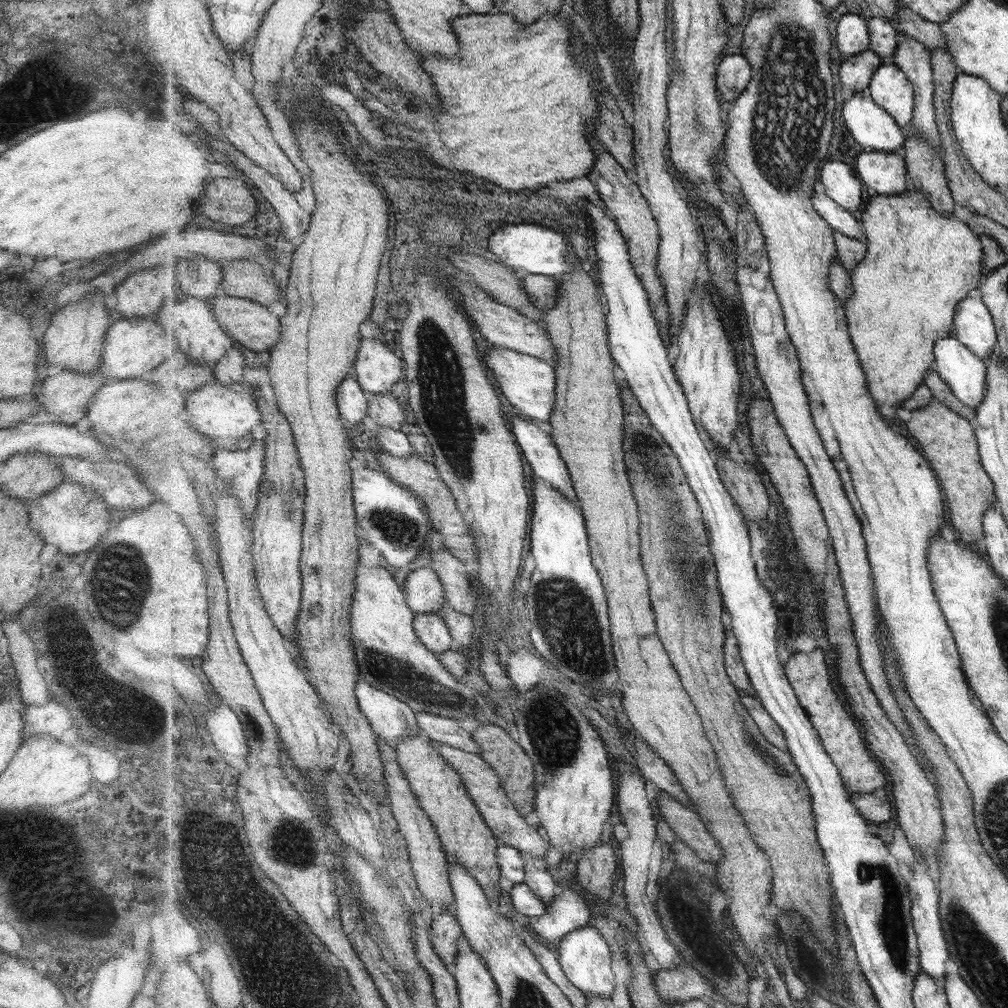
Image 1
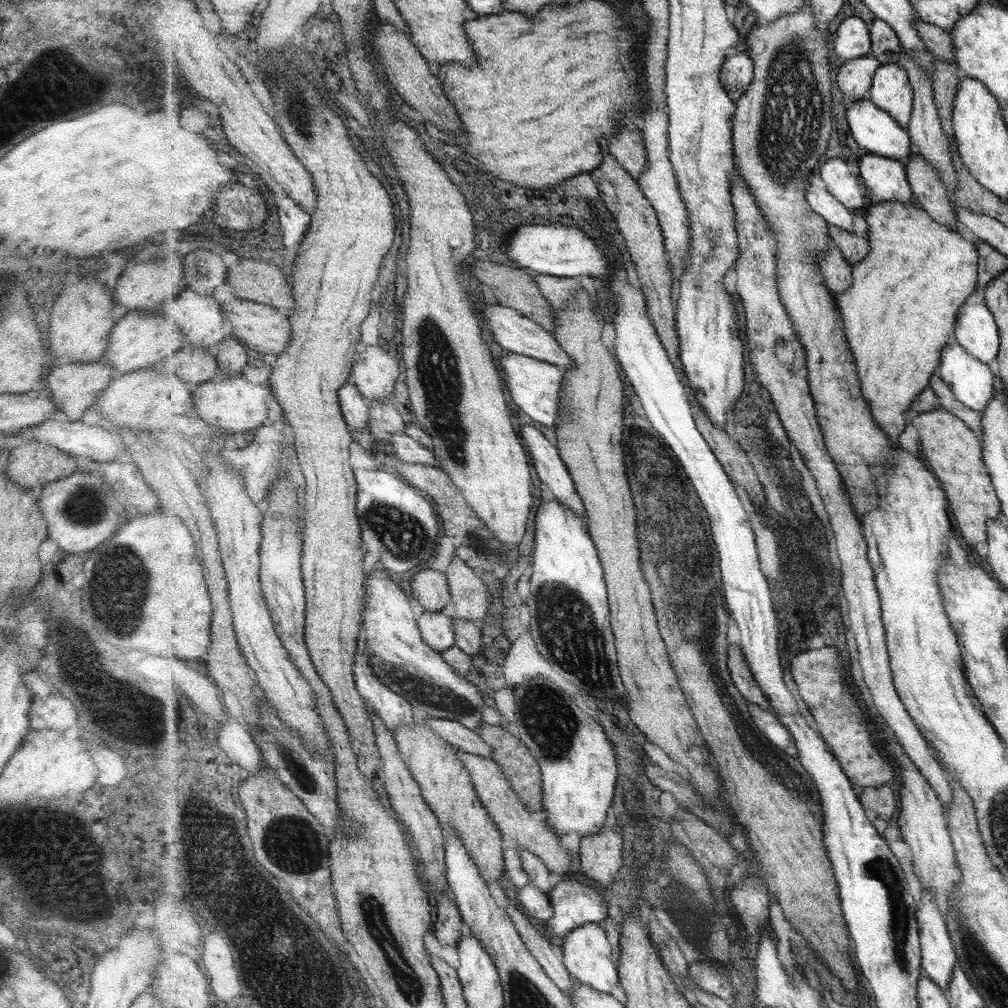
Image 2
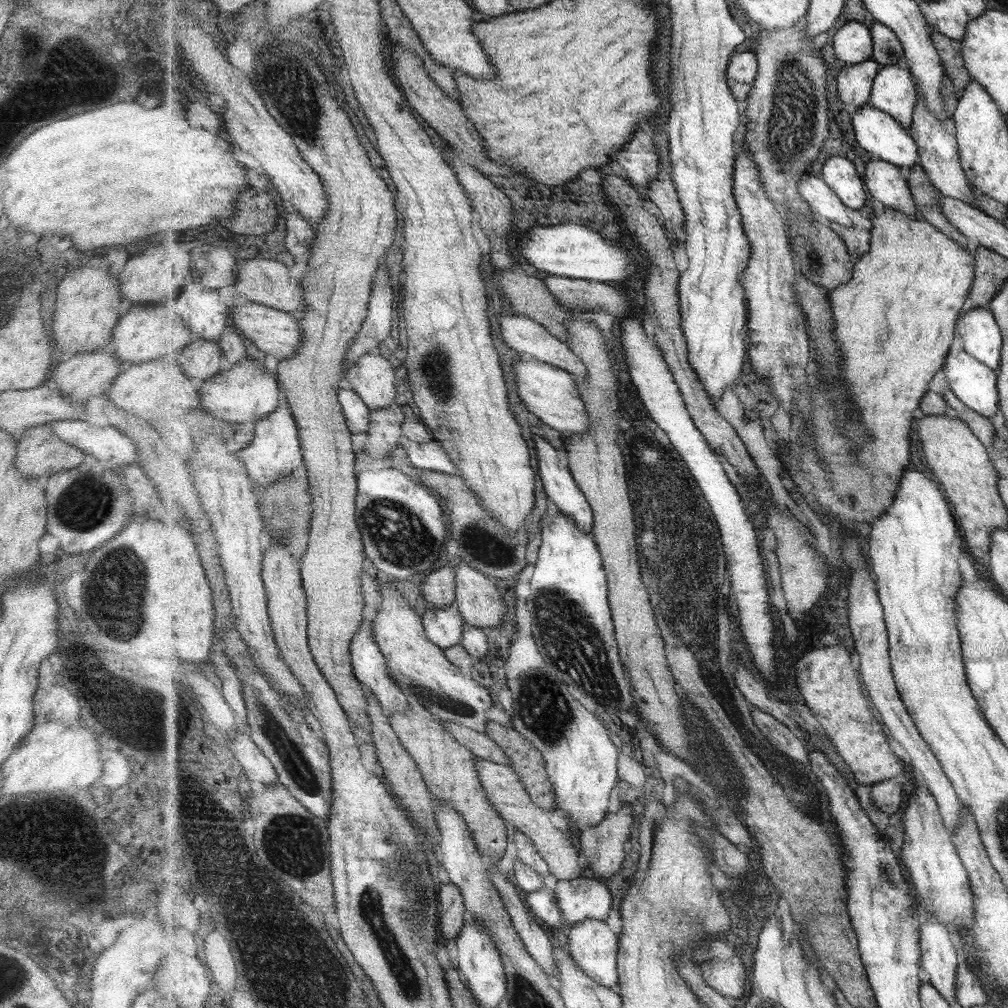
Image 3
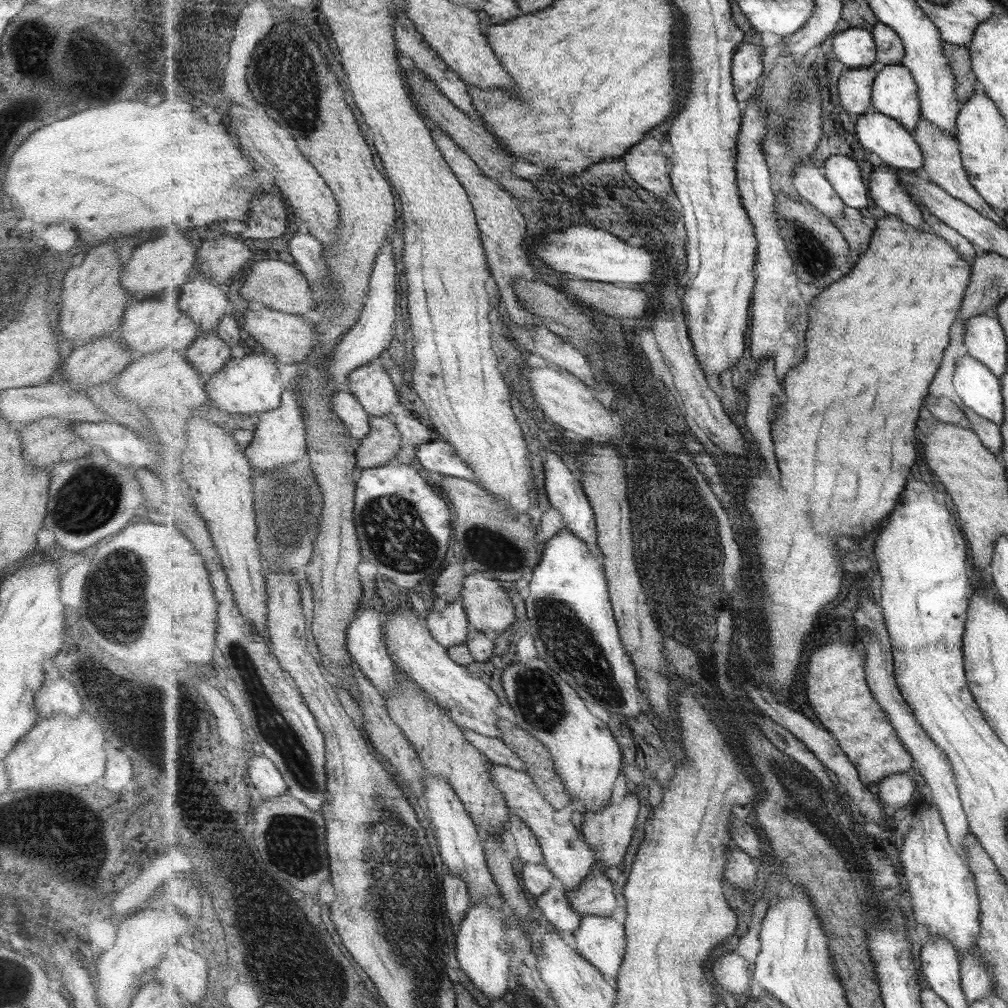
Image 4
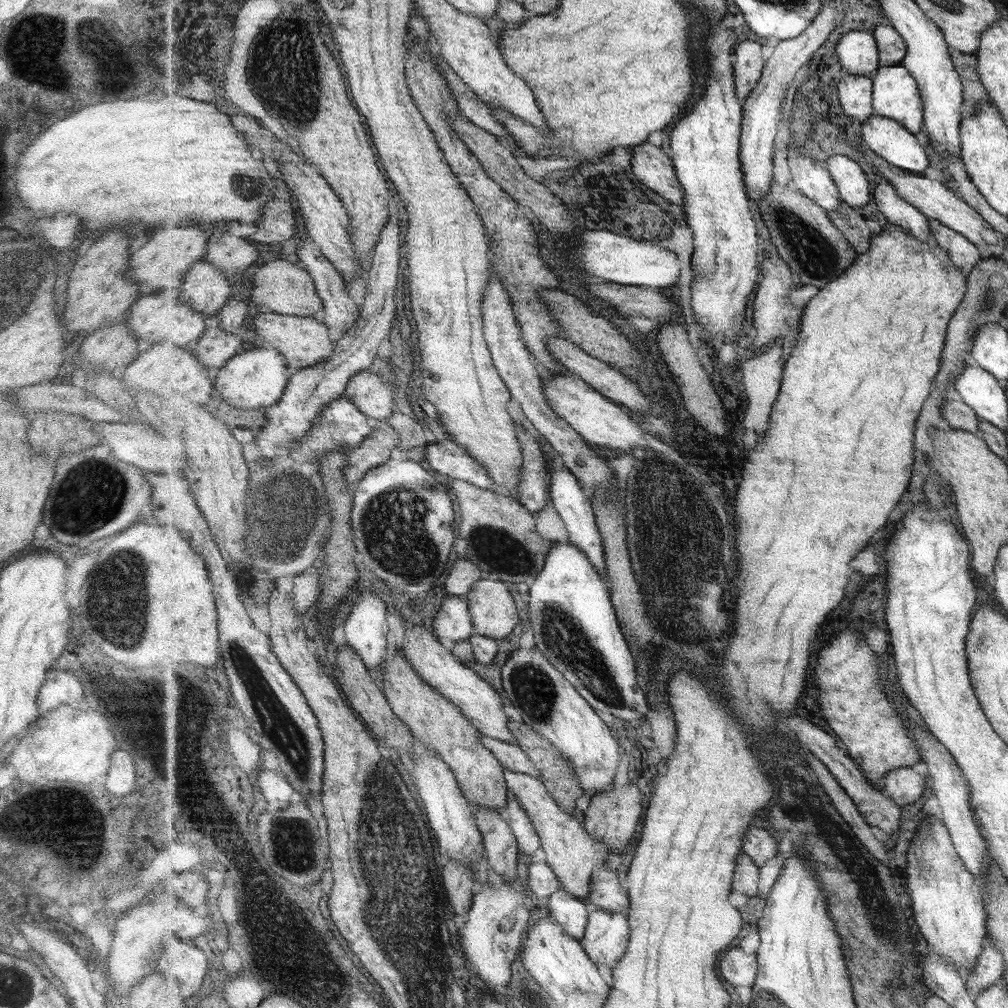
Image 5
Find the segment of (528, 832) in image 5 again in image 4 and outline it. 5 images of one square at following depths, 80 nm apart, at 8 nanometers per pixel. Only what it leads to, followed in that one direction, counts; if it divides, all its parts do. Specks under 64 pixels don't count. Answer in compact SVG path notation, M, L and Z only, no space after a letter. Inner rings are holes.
M510 815L510 833L516 842L517 853L524 863L544 864L541 845L533 831L517 815Z

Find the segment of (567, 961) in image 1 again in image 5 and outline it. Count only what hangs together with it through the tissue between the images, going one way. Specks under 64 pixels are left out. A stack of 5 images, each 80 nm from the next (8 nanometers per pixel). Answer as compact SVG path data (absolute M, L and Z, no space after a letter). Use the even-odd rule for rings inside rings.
M591 909L586 933L580 940L589 958L611 970L625 957L631 929L627 915L608 910Z

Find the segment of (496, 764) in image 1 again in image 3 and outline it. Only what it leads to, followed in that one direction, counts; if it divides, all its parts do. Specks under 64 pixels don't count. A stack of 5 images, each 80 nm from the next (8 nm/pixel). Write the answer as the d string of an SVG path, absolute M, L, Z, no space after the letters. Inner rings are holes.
M489 722L486 733L510 758L510 766L517 771L531 800L537 806L553 811L556 808L556 794L541 751L514 728Z

